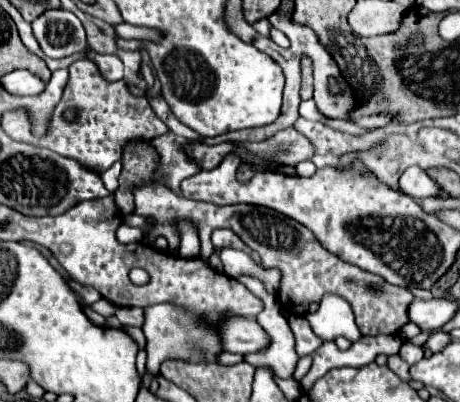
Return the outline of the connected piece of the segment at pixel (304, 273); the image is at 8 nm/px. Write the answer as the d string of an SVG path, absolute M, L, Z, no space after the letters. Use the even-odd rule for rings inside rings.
M151 181L147 185L139 185L139 189L135 189L133 197L135 197L135 213L149 215L157 223L157 227L153 229L153 233L147 239L149 245L155 241L155 237L163 235L163 237L167 237L169 247L177 249L179 235L173 229L173 221L181 219L181 217L191 219L199 227L203 257L211 257L211 253L213 253L211 251L213 245L209 241L213 229L229 227L231 231L235 231L243 239L245 245L249 245L253 251L257 251L261 255L261 265L265 269L281 271L277 299L287 313L295 313L295 315L303 317L311 303L319 303L323 299L323 295L333 293L333 295L343 297L353 307L355 323L357 323L361 335L393 335L399 331L399 327L403 327L407 323L407 307L413 301L411 291L389 285L381 277L341 261L339 257L335 257L327 249L323 249L319 245L319 241L315 239L315 235L307 227L303 227L301 223L297 223L281 213L275 213L267 207L249 205L249 203L221 207L221 205L193 201L193 199L175 195L165 185L155 183L155 181ZM399 293L401 293L401 301L399 301ZM399 303L401 303L401 319L397 315Z

